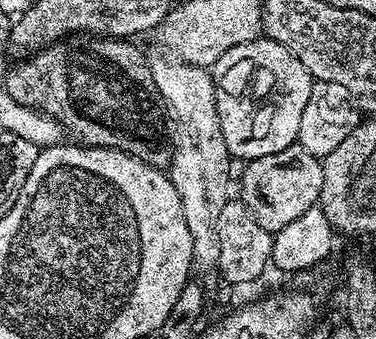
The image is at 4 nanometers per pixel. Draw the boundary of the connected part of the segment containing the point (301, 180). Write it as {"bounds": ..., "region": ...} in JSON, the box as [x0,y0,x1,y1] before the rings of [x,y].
{"bounds":[237,143,323,234],"region":[[[293,143],[277,154],[265,154],[265,158],[248,160],[242,165],[243,177],[237,180],[237,196],[244,206],[257,218],[261,226],[272,234],[279,232],[289,222],[301,218],[305,210],[316,207],[323,181],[323,161],[309,154],[300,144]]]}

